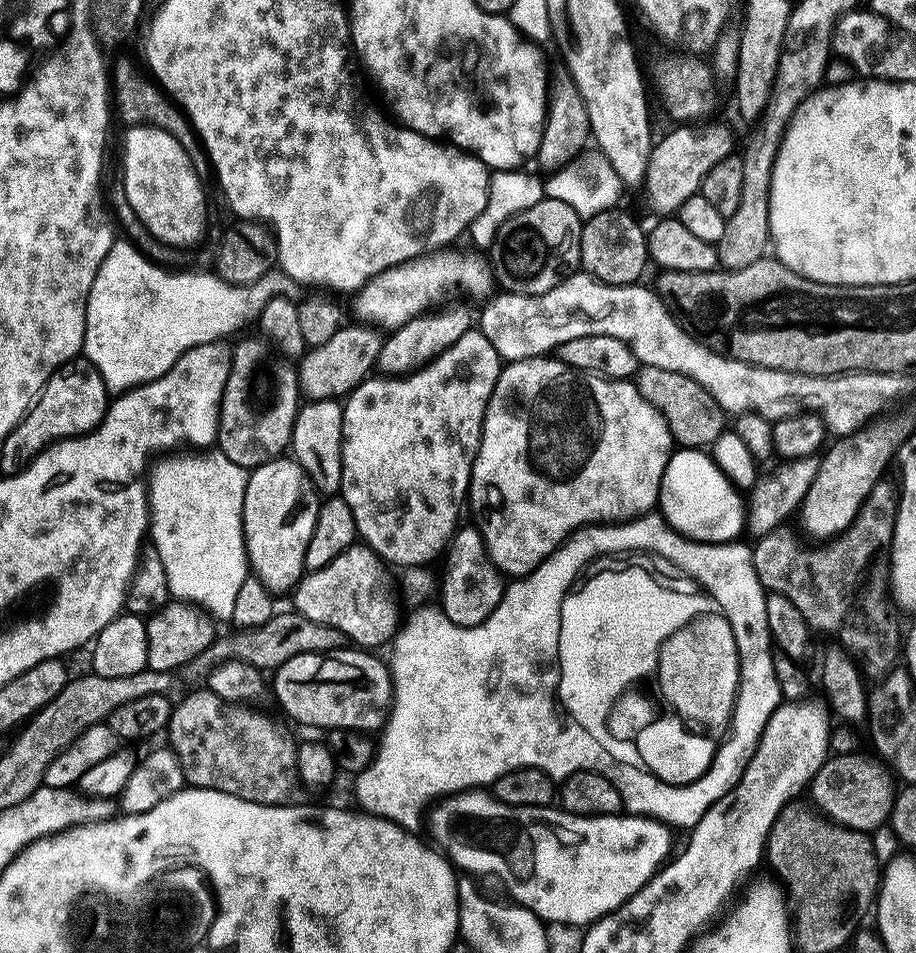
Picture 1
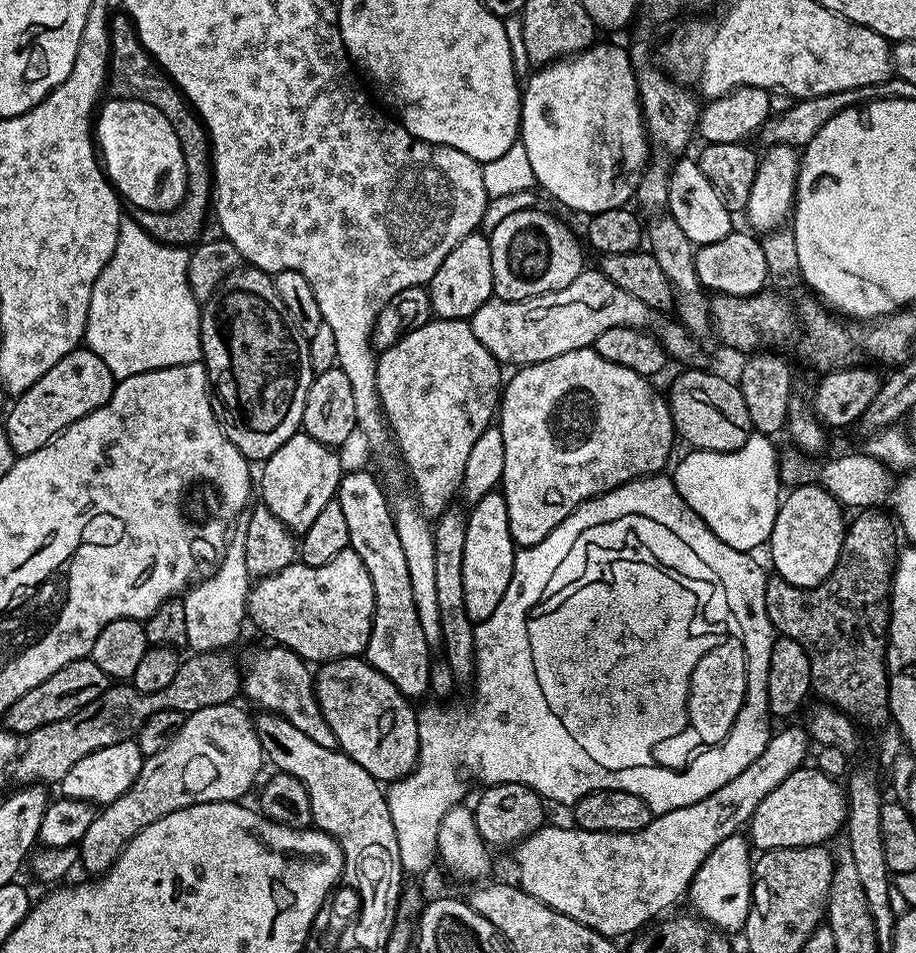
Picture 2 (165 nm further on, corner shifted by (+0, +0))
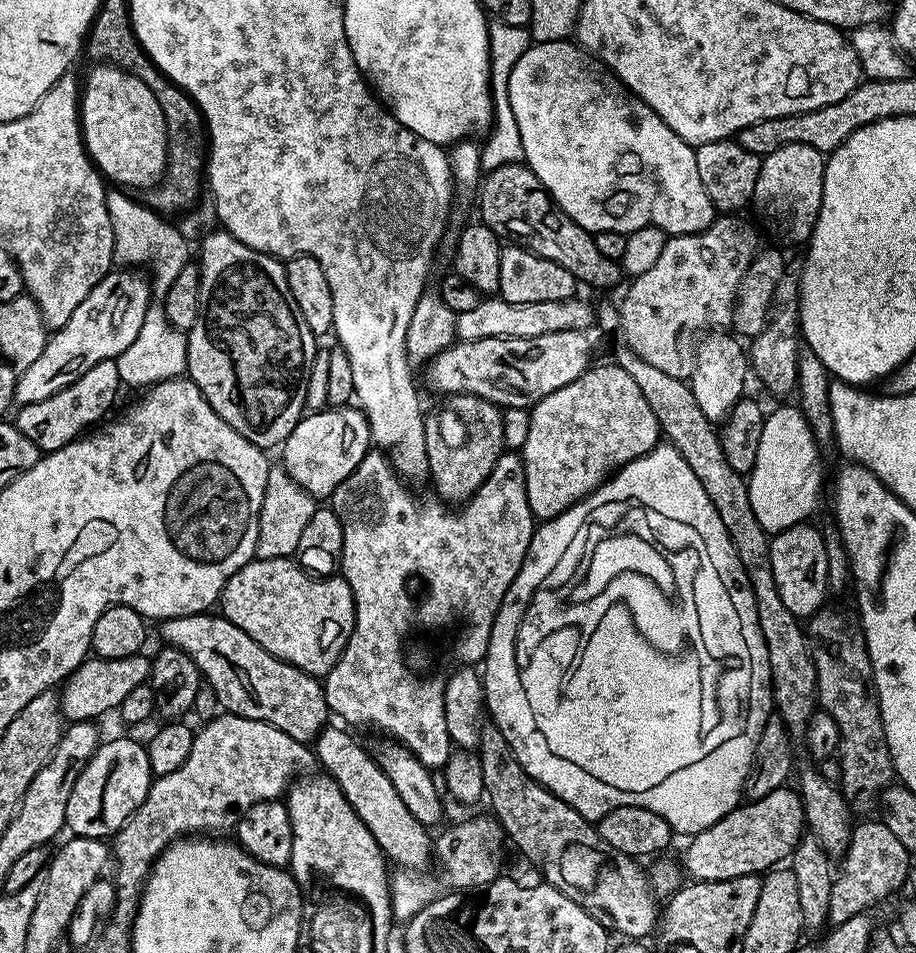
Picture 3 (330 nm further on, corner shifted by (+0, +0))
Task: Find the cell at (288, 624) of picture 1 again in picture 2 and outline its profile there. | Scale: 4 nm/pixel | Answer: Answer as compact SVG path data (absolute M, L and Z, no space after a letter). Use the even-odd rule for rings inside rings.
M223 651L219 652L202 652L199 654L189 655L189 660L185 659L181 663L180 669L176 672L174 682L170 682L170 686L166 686L166 690L158 690L154 694L146 694L139 692L133 688L131 683L120 682L115 686L109 686L107 690L98 698L94 698L94 702L90 702L90 706L82 706L82 710L78 710L74 714L70 714L70 718L62 718L58 722L50 722L46 726L42 726L38 730L27 733L26 739L22 744L22 751L14 765L14 776L21 781L24 786L55 785L62 778L66 778L66 770L70 770L70 766L74 766L77 762L82 762L82 758L86 758L86 754L90 754L94 750L102 750L106 746L114 746L118 742L126 742L133 739L136 733L146 722L146 718L150 718L154 714L158 714L158 710L178 710L185 714L191 714L202 710L206 706L218 706L219 704L231 704L239 697L242 692L242 672L238 664L228 657Z

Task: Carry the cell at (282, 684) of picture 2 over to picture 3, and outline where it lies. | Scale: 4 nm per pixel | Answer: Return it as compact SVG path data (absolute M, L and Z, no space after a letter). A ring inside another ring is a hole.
M222 614L212 615L175 616L159 621L163 643L194 658L203 683L212 687L225 713L266 722L301 742L315 741L330 717L323 683L258 646L246 630L238 630Z

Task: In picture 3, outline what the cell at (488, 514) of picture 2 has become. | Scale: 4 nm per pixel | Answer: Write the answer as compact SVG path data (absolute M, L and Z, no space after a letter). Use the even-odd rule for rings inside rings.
M369 450L362 458L362 462L358 462L355 470L332 492L330 507L332 511L338 514L338 518L344 527L344 541L342 542L339 571L354 594L356 625L350 634L347 646L344 647L344 652L338 658L338 662L328 672L327 676L323 677L322 683L324 686L324 697L326 698L329 709L335 715L337 712L345 720L341 720L345 725L353 726L352 724L357 724L360 728L368 728L371 724L377 724L382 731L389 732L392 735L389 737L393 741L399 742L405 748L410 749L429 770L440 770L447 764L448 757L454 751L454 745L450 734L446 730L445 682L447 675L445 672L442 672L440 667L432 666L434 658L430 655L432 652L430 648L432 644L431 634L432 632L438 631L440 627L450 630L452 650L460 660L458 661L459 663L476 664L483 661L489 655L490 649L493 647L490 642L490 634L494 630L496 615L502 606L506 590L510 590L510 586L514 582L514 578L518 574L518 570L528 553L528 547L532 541L534 531L534 517L530 510L530 502L526 498L524 462L512 450L505 451L504 455L498 458L498 462L490 474L490 478L477 490L476 495L471 496L466 501L467 503L459 510L449 510L436 498L422 501L419 508L416 505L415 498L408 493L407 487L409 488L409 485L401 479L396 469L393 468L391 459L383 451Z

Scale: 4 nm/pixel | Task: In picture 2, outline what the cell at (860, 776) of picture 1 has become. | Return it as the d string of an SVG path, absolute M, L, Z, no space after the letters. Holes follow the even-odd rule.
M802 766L758 802L746 832L751 847L760 852L815 844L824 846L836 831L839 833L845 827L847 817L848 798L841 781L822 774L814 766Z

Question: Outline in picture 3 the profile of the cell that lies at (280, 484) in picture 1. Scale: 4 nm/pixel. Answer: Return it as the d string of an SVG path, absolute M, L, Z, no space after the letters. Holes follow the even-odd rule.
M328 406L318 412L308 412L300 417L294 430L284 439L282 451L284 460L282 467L288 472L290 478L315 498L331 497L334 489L350 475L362 462L362 458L370 450L372 435L368 419L356 406Z

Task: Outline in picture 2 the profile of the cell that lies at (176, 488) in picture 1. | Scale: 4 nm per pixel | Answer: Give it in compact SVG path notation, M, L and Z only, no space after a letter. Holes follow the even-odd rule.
M236 534L228 541L228 549L225 550L220 566L210 576L203 577L199 582L193 583L183 593L182 599L186 610L186 638L187 647L193 653L219 652L228 650L228 647L240 636L244 628L244 620L249 619L248 615L248 594L250 591L250 577L246 568L246 554L243 553L244 537Z

